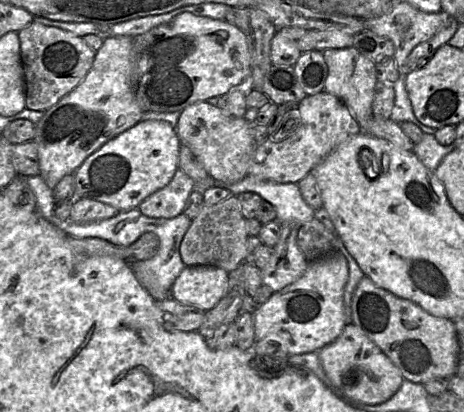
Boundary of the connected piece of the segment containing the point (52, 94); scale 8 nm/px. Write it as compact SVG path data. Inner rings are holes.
M32 22L18 32L18 37L27 109L45 112L73 90L92 67L96 52L71 32Z

